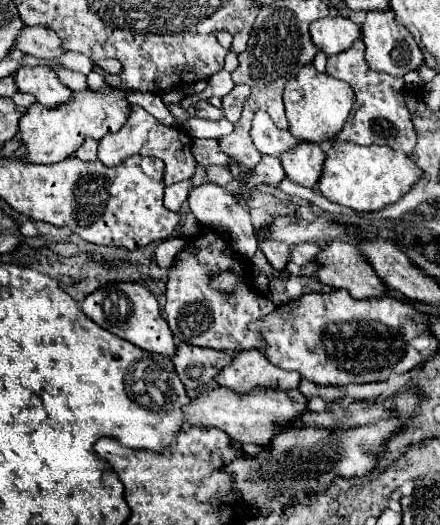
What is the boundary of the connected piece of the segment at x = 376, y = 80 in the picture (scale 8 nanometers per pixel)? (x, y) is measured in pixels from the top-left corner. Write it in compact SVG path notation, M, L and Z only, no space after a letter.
M360 38L352 44L352 48L340 52L338 56L328 56L326 74L348 82L356 94L356 104L352 108L352 114L346 126L342 128L342 132L338 132L336 140L354 142L360 146L368 146L368 144L390 146L404 154L412 152L412 148L416 146L416 132L410 120L410 112L408 108L404 108L404 94L402 94L404 78L394 78L388 76L386 72L372 70L364 60L364 42Z

